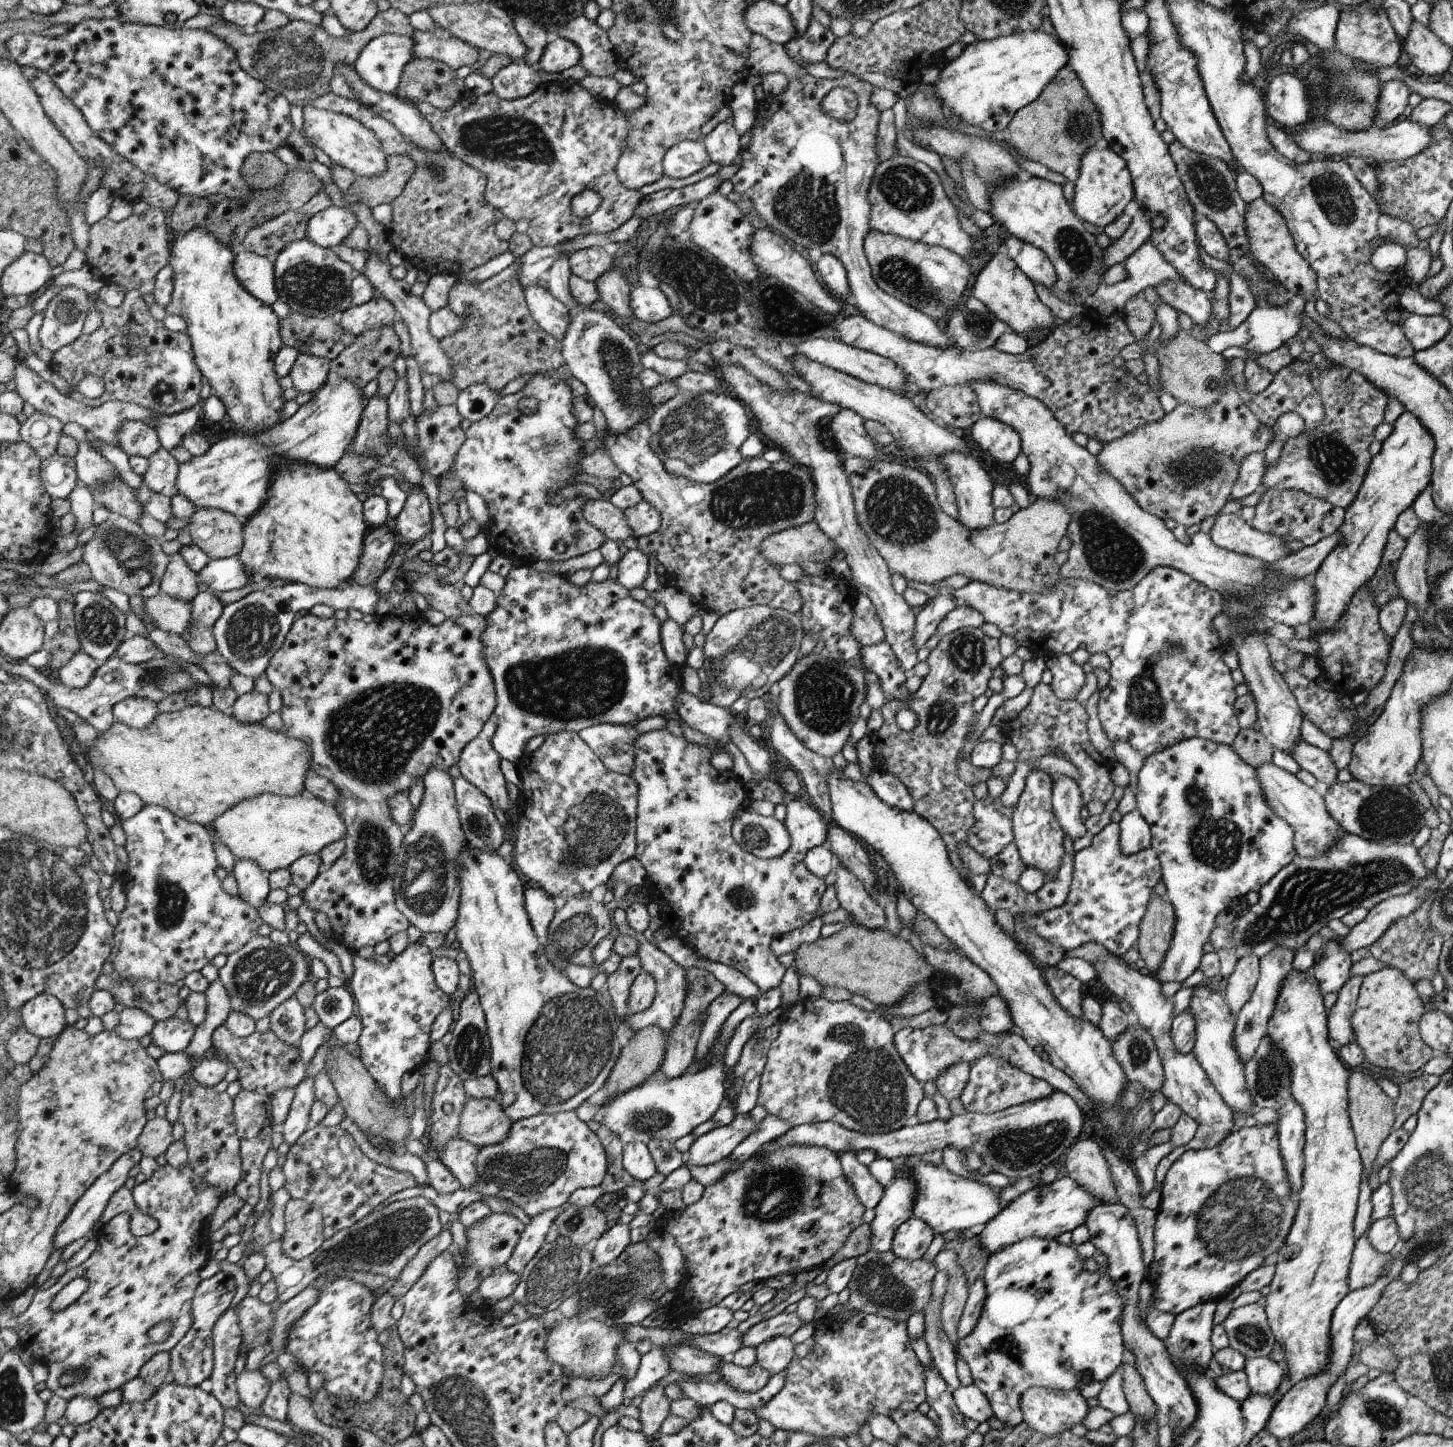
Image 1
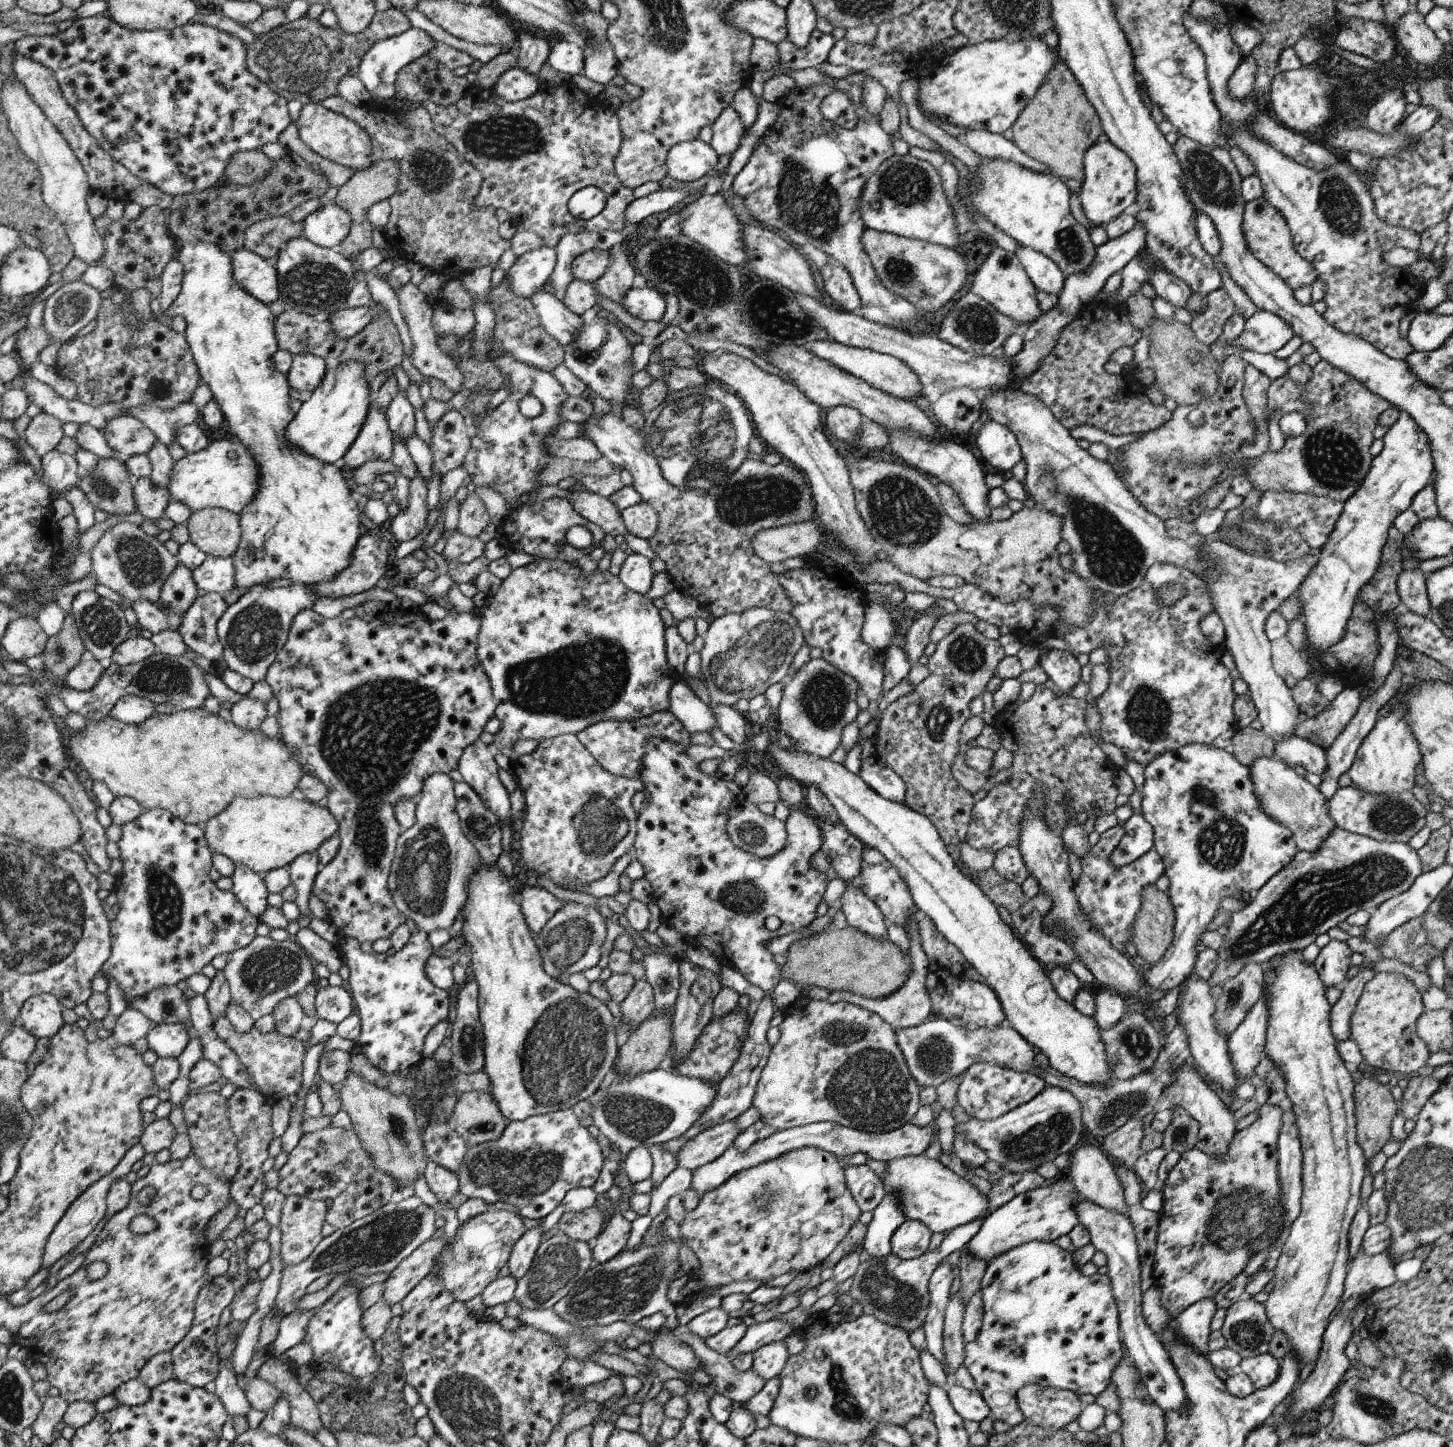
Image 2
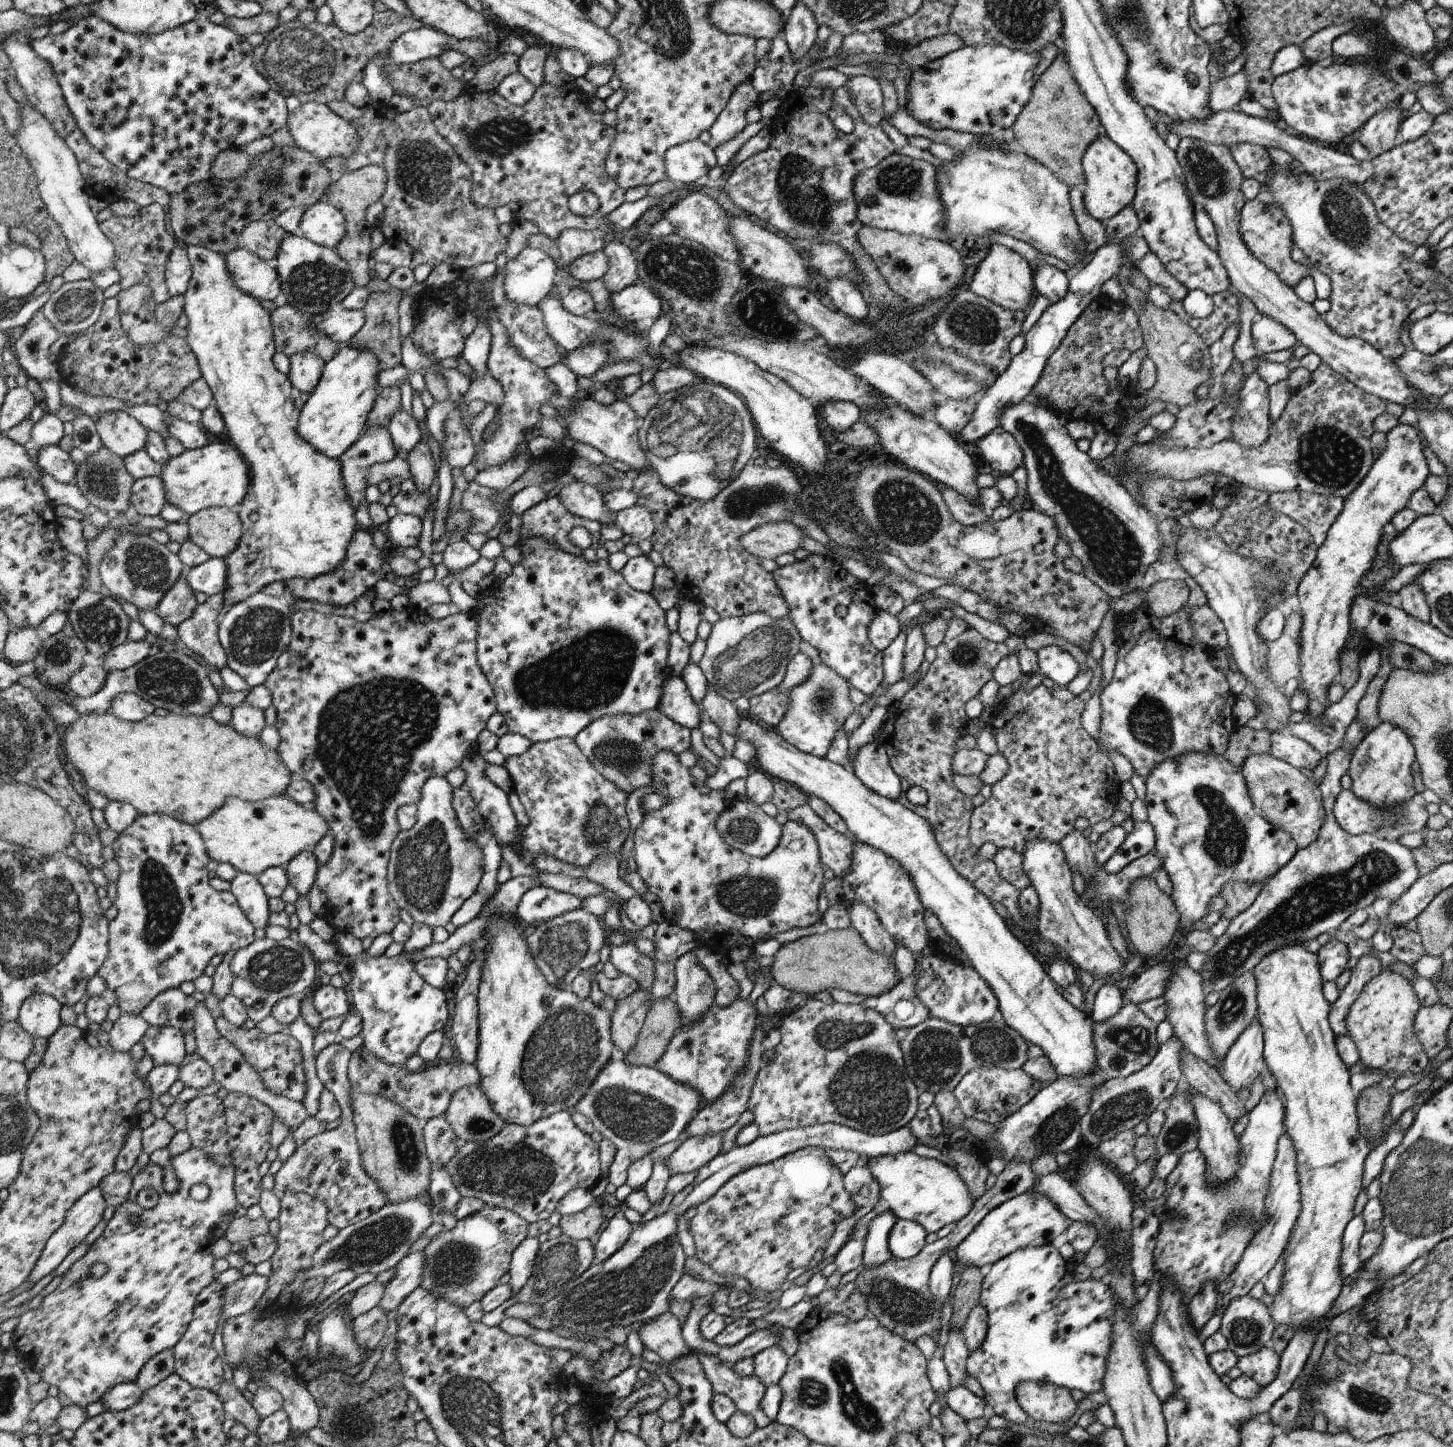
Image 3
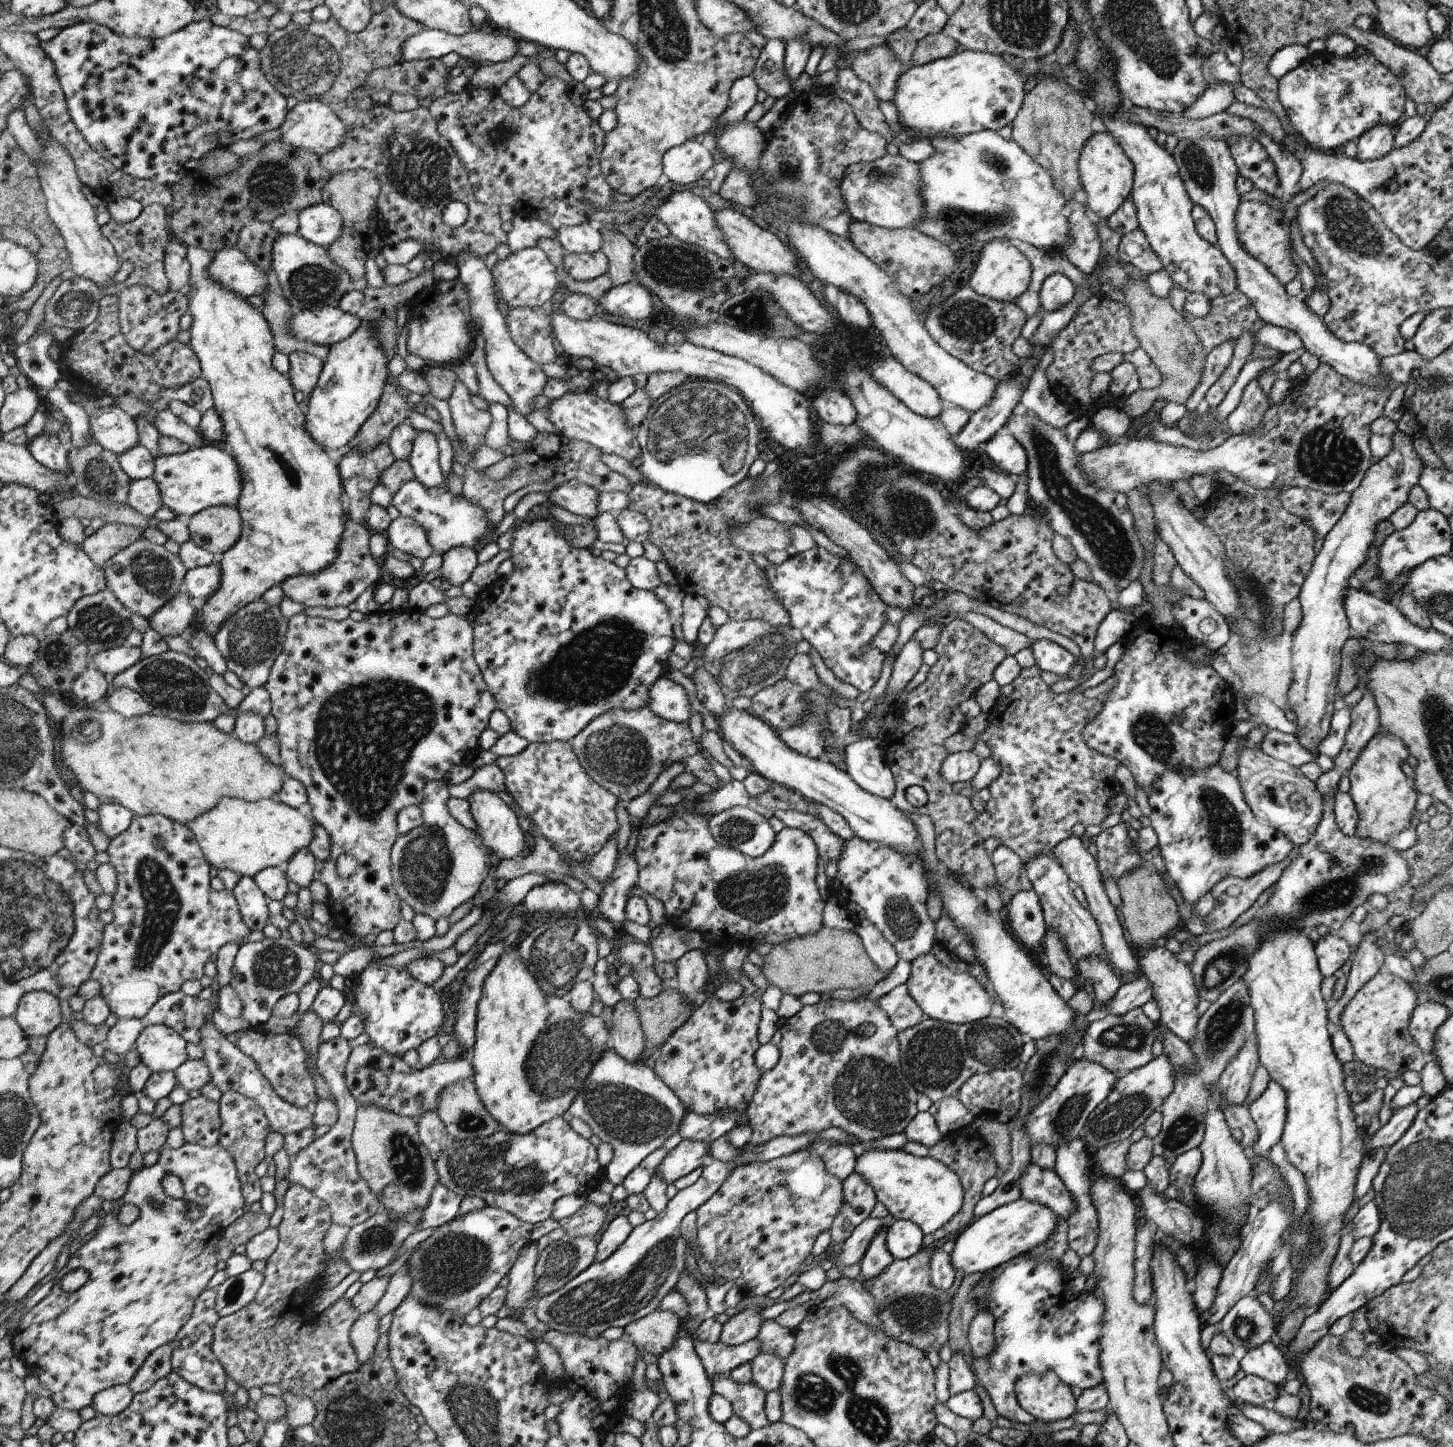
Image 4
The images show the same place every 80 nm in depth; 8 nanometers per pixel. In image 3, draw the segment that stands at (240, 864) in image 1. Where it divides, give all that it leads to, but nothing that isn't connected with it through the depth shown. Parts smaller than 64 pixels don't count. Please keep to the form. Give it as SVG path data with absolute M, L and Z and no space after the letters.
M238 873L231 880L231 891L238 898L240 908L255 928L266 928L271 914L268 909L267 893L259 883L257 875Z

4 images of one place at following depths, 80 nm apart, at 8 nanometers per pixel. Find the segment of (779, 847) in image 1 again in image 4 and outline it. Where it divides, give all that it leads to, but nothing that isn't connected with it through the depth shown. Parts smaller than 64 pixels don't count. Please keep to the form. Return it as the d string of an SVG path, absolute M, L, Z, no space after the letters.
M734 807L710 818L710 832L716 842L738 849L744 856L759 857L776 840L768 820L748 807Z

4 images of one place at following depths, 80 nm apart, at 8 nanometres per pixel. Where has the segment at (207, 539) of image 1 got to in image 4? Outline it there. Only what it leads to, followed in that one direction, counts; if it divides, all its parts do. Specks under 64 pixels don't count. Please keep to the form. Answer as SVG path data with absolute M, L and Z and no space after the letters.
M236 506L208 507L189 517L189 531L198 546L222 555L242 536L242 514Z

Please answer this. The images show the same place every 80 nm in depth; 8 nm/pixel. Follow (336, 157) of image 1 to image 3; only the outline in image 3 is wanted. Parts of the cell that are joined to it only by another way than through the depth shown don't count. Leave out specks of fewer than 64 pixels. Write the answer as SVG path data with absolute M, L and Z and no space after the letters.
M308 101L302 103L287 120L286 126L294 138L295 146L311 152L321 162L330 157L346 158L350 156L359 143L355 127L344 117L334 112L326 103Z

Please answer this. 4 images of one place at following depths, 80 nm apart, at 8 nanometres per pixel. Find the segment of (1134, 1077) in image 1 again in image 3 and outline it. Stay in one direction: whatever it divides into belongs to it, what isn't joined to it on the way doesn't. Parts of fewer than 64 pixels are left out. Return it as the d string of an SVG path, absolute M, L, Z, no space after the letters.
M1134 1003L1124 1005L1108 1022L1093 1022L1093 1043L1095 1059L1107 1079L1126 1078L1129 1074L1143 1069L1159 1052L1156 1041L1157 1024Z

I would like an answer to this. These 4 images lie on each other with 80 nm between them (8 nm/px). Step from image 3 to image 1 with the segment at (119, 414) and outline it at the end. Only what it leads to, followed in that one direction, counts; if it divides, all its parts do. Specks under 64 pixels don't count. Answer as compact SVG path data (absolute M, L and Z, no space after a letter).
M122 421L116 431L116 445L126 454L148 458L161 447L154 428L144 421Z

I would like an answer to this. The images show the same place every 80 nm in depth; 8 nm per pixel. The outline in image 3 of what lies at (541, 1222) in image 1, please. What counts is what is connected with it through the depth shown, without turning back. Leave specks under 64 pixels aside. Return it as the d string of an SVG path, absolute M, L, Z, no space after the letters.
M528 1237L523 1240L520 1247L514 1252L511 1268L508 1271L507 1283L515 1295L530 1278L536 1257L539 1256L540 1244L538 1237Z

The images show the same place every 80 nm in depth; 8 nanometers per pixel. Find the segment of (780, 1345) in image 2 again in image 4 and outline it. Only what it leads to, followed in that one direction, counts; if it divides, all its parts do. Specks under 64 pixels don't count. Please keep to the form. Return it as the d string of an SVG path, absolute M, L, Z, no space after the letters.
M760 1353L751 1360L750 1364L752 1383L757 1384L766 1394L779 1390L785 1359L772 1353Z

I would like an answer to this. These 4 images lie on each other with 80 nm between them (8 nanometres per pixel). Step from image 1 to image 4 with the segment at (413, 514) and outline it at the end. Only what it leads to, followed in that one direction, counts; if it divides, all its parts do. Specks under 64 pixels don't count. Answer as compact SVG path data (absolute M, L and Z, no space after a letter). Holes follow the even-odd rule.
M417 431L413 440L410 456L415 479L428 487L440 487L445 482L439 465L438 436L430 431ZM397 517L384 535L390 548L398 548L420 560L427 559L433 553L425 528L412 517Z

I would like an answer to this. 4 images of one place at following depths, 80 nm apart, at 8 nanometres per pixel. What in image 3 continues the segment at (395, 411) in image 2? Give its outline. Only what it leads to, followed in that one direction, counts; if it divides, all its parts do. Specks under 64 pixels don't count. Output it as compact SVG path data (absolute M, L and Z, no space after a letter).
M403 408L395 413L387 426L396 452L408 454L421 439L421 430L416 419L408 415Z

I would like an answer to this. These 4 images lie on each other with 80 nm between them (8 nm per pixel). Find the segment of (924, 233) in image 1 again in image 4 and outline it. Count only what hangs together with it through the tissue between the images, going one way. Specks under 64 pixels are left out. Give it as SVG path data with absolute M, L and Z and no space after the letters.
M884 155L871 163L856 163L848 168L842 182L842 200L854 221L897 229L926 222L926 201L922 198L922 169L900 155Z

